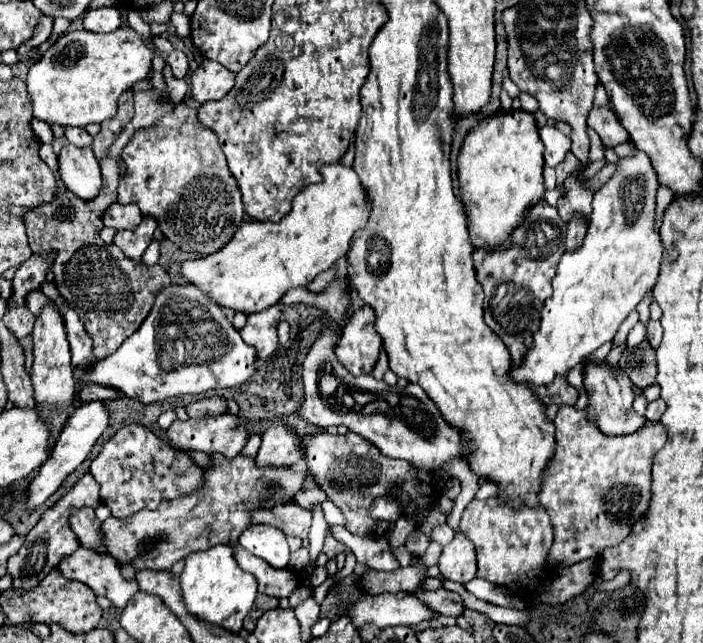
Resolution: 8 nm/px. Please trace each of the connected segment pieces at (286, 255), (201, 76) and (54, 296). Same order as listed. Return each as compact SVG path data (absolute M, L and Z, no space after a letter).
M340 163L326 165L322 169L324 181L316 185L308 185L300 195L296 195L292 203L292 211L278 223L262 223L262 221L250 221L240 225L240 229L234 233L228 245L224 245L218 253L212 253L208 257L200 259L188 259L182 263L182 275L188 283L202 289L208 299L220 307L242 311L242 313L258 313L266 307L276 305L282 295L290 289L308 285L318 273L330 269L340 257L344 257L350 249L352 233L366 225L370 207L366 203L364 189L358 181L358 175L352 167L344 167Z
M204 59L190 79L192 95L200 103L222 99L234 87L234 81L236 73L232 73L230 69L212 59Z
M44 281L42 283L42 293L52 299L64 317L64 325L66 325L66 333L68 333L68 341L70 341L70 351L72 351L72 367L74 369L92 369L92 363L96 361L94 357L94 349L92 349L92 337L86 333L80 317L72 311L72 307L58 295L56 285Z

